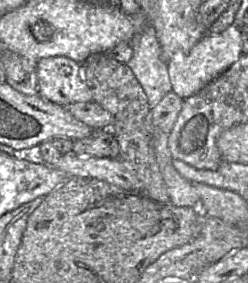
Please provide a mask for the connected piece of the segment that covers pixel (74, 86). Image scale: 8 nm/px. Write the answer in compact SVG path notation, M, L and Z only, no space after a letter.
M65 56L39 60L36 70L38 94L63 107L73 103L92 101L90 89L79 76L80 65Z

